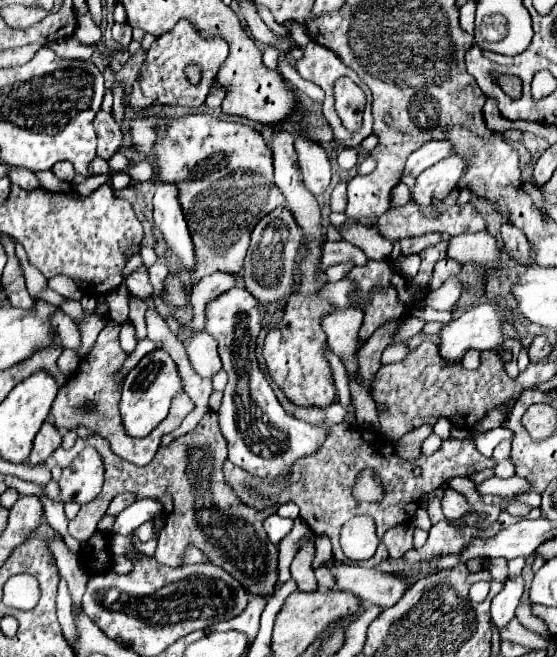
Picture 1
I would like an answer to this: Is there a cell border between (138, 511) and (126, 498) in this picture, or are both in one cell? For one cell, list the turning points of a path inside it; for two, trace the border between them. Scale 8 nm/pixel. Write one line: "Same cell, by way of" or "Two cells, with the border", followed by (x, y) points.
Two cells, with the border (114, 519), (121, 512), (123, 512), (125, 508), (128, 508), (129, 506), (131, 506), (131, 504), (133, 504), (133, 502), (136, 501)

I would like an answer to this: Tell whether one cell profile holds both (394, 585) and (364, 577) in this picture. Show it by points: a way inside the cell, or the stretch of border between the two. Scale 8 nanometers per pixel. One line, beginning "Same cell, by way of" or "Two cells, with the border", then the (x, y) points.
Same cell, by way of (380, 582)

